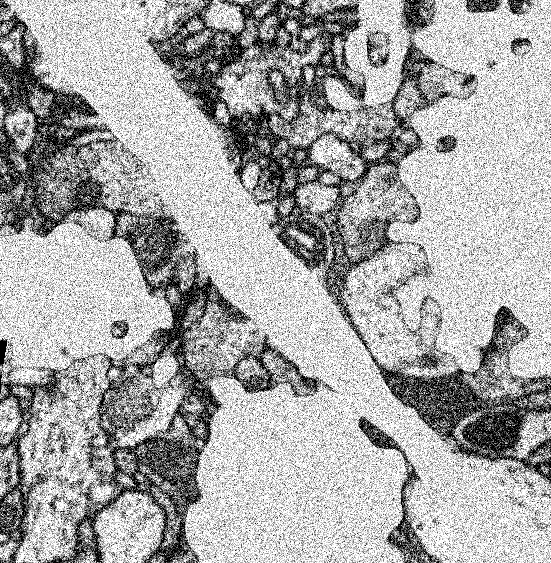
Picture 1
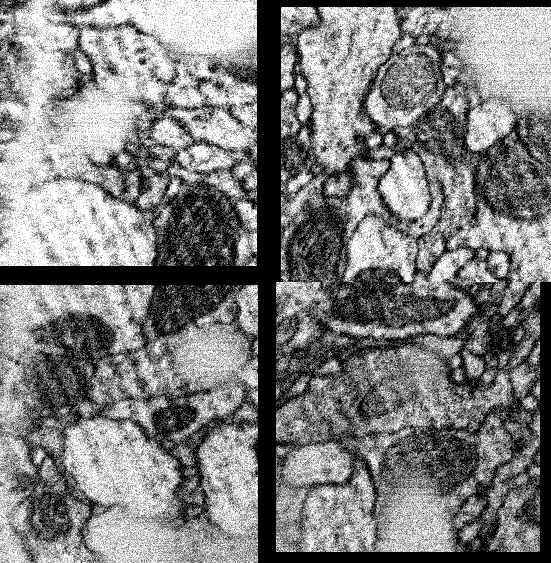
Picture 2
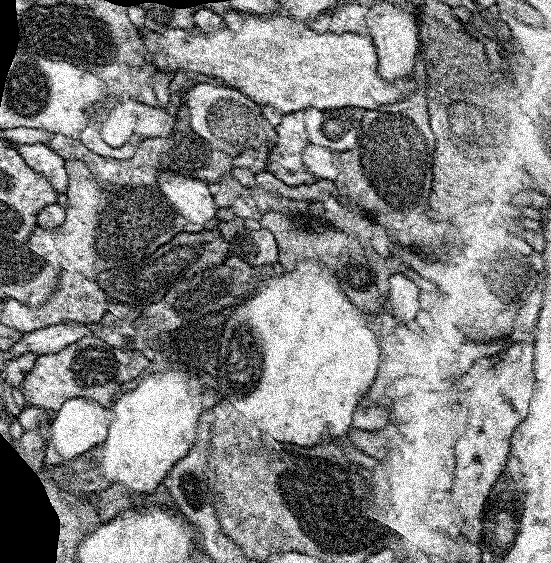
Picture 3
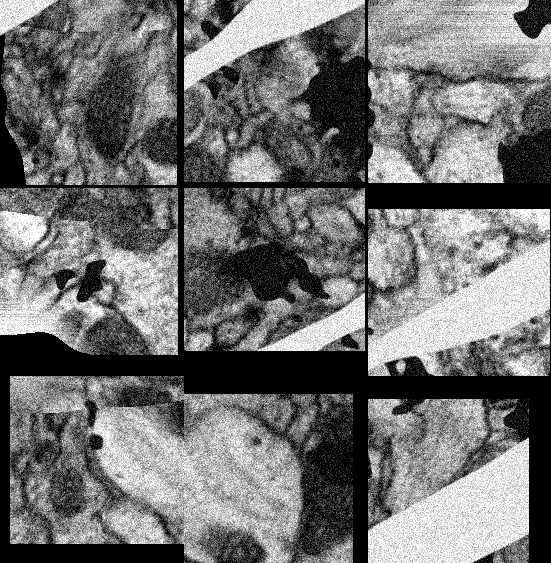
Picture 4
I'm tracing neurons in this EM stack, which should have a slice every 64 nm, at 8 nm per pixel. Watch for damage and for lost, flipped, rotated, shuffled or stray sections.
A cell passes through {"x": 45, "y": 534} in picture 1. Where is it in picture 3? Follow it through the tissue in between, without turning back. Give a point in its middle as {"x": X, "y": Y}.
{"x": 279, "y": 61}

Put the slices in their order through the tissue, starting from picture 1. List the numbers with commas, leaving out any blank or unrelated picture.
1, 4, 2, 3

